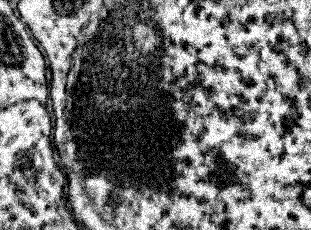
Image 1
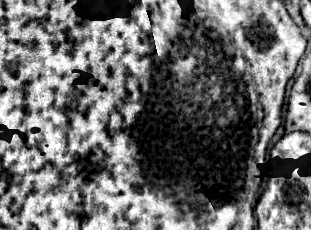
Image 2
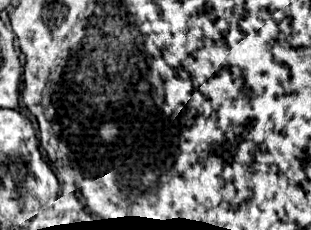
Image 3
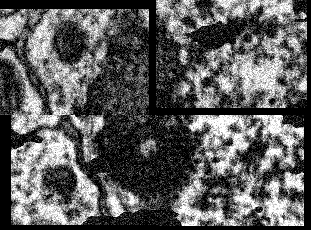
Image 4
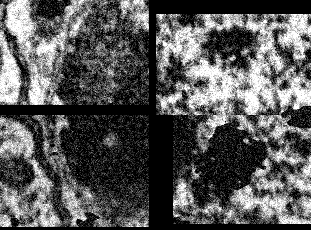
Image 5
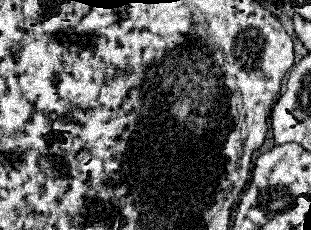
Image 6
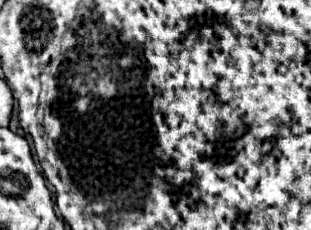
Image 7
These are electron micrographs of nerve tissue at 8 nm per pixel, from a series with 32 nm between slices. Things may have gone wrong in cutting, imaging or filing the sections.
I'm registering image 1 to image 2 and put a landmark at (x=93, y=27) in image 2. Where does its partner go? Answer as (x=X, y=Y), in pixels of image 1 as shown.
(x=216, y=29)

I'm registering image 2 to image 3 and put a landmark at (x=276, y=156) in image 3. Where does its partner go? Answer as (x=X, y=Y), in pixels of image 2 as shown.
(x=32, y=174)

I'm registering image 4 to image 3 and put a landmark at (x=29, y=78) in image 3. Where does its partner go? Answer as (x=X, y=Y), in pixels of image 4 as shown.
(x=54, y=109)

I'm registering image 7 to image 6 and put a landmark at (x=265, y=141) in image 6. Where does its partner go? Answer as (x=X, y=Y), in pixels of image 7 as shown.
(x=18, y=124)

